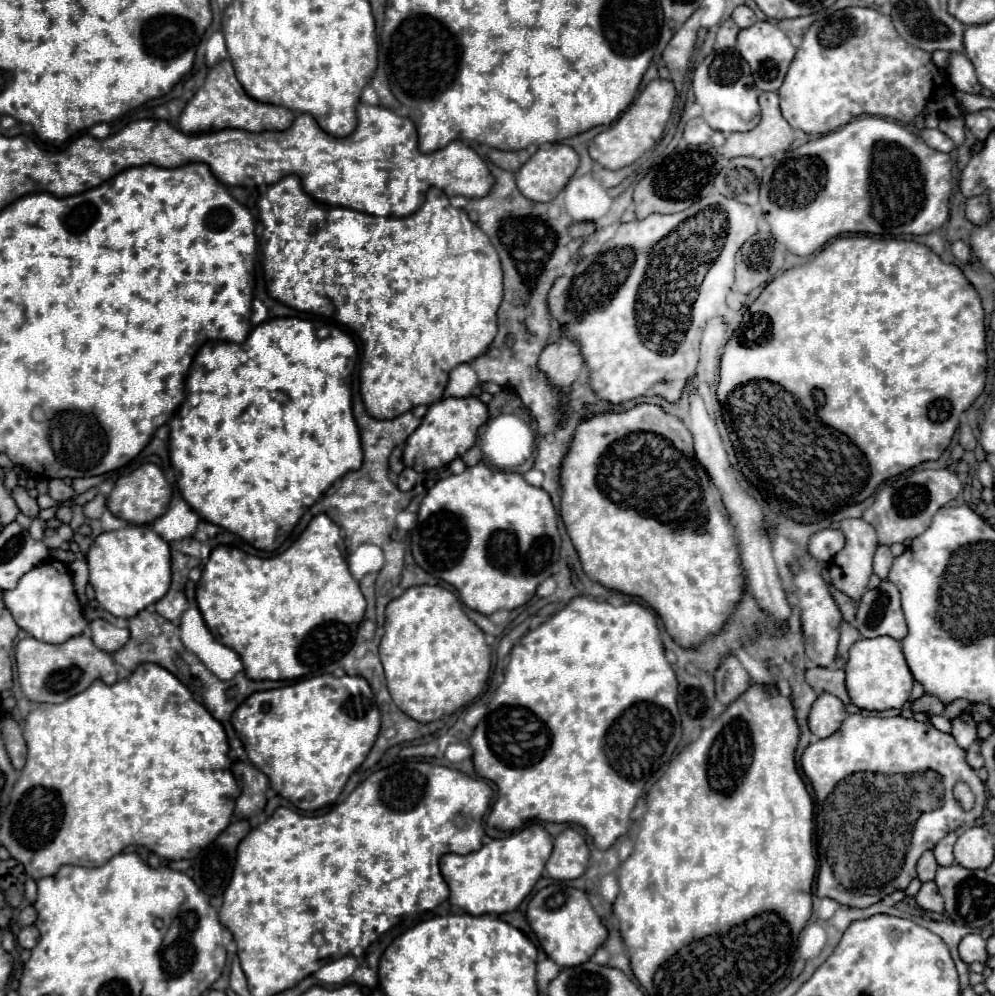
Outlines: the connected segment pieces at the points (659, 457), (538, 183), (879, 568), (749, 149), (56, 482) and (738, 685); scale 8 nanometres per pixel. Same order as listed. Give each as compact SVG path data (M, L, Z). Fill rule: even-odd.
M638 403L632 409L622 411L622 413L614 413L614 411L586 413L574 431L570 449L562 461L560 485L562 485L562 521L578 551L584 573L592 577L592 581L598 581L600 585L620 591L620 593L634 593L636 597L642 597L650 607L656 609L670 637L682 647L696 647L706 635L718 633L722 629L722 625L728 621L730 613L734 611L736 603L742 597L744 569L742 569L742 561L738 553L738 543L734 539L734 527L730 525L730 517L722 503L720 491L710 481L706 469L698 465L698 459L694 457L694 447L692 447L692 435L678 417L666 413L660 405L654 405L654 403Z
M554 143L538 149L518 171L516 185L530 201L552 201L570 181L578 167L578 155L572 147Z
M880 545L880 547L876 549L876 555L874 555L874 573L876 573L880 579L886 579L892 561L894 561L894 557L892 557L892 553L890 553L890 547Z
M778 93L760 95L762 119L746 133L730 133L722 145L724 157L768 157L778 151L786 151L794 141L794 129L782 117L778 107Z
M50 479L48 489L50 489L50 497L58 503L66 503L74 497L74 489L70 485L66 485L62 479Z
M726 655L720 663L720 667L714 673L716 683L716 699L726 707L730 701L734 701L738 695L742 695L750 685L750 675L742 667L736 655Z

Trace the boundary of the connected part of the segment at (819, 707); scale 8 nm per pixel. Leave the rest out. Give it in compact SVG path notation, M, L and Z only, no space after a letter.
M822 693L812 705L808 727L818 739L824 739L824 737L830 737L834 731L838 731L846 717L848 717L846 705L838 701L838 697L830 693Z

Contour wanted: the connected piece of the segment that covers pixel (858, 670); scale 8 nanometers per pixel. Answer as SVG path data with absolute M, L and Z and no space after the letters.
M892 637L860 639L850 647L850 659L846 663L846 687L850 701L866 711L900 709L912 691L914 679L902 655L902 645Z

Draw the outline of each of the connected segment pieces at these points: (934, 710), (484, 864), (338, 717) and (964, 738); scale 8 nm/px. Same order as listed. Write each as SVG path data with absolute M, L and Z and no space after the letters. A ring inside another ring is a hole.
M922 695L918 701L914 701L912 703L912 709L914 711L930 711L932 715L940 715L942 711L944 711L944 705L936 699L936 697L926 697L926 695Z
M532 823L504 839L492 839L480 851L468 855L448 853L440 861L442 877L450 887L450 903L470 915L510 913L540 879L544 865L552 853L552 837L540 823Z
M318 675L280 689L252 693L232 713L232 725L252 765L270 779L270 787L298 809L316 811L334 803L350 775L364 763L380 731L380 711L364 677Z
M962 715L958 719L952 719L952 731L950 731L950 735L954 737L954 741L962 749L968 749L976 741L976 723L972 721L970 715Z

